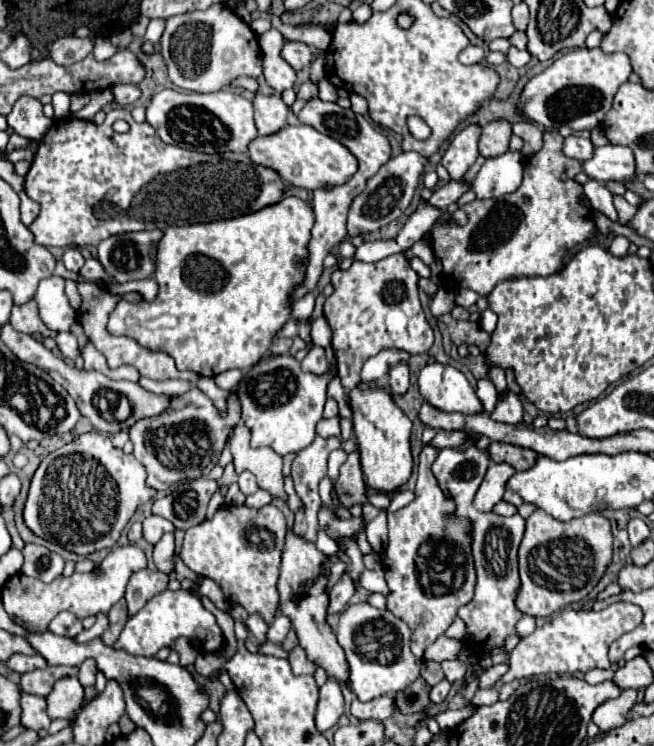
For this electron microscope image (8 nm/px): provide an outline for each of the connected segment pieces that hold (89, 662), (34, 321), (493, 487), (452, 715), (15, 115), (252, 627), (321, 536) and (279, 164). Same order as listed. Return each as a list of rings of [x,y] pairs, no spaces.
[[[87,658],[81,666],[79,666],[79,682],[83,686],[91,686],[95,684],[95,674],[97,674],[97,666],[95,666],[95,660],[93,658]]]
[[[35,300],[25,302],[23,306],[13,306],[9,324],[15,330],[25,332],[25,334],[37,334],[39,332],[39,334],[49,336],[49,338],[55,338],[57,336],[57,332],[47,330],[47,326],[43,326],[43,320],[39,318],[39,308],[35,306]]]
[[[491,462],[483,478],[483,484],[475,494],[475,508],[479,508],[481,512],[489,512],[503,498],[503,492],[507,488],[507,480],[511,478],[511,474],[515,474],[513,466],[507,466],[505,462],[501,464]]]
[[[469,704],[469,706],[465,706],[465,708],[461,708],[461,710],[445,710],[445,712],[441,712],[441,714],[437,716],[437,722],[441,728],[451,730],[453,726],[461,724],[461,722],[467,720],[471,714],[475,714],[475,710],[477,710],[475,704]]]
[[[19,98],[7,116],[7,124],[21,136],[39,142],[53,120],[45,118],[43,106],[37,98]]]
[[[251,614],[251,616],[247,618],[245,626],[247,626],[247,630],[257,638],[257,642],[259,642],[259,644],[263,644],[263,642],[265,642],[265,632],[267,632],[267,628],[269,628],[269,626],[263,622],[263,618],[261,618],[259,614]]]
[[[319,530],[317,540],[315,541],[316,548],[323,552],[326,556],[338,555],[340,560],[346,565],[350,566],[350,558],[345,554],[339,551],[338,545],[336,542],[331,539],[324,530]]]
[[[305,124],[285,126],[271,136],[257,136],[249,144],[249,158],[259,166],[275,170],[287,184],[305,190],[329,190],[331,186],[341,186],[359,168],[351,150],[347,150],[341,142],[335,142],[335,138]]]

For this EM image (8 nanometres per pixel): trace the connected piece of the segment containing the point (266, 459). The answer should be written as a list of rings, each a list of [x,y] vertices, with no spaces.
[[[239,424],[231,434],[231,454],[235,472],[241,474],[245,470],[253,472],[259,488],[267,490],[273,498],[287,500],[287,492],[283,490],[283,474],[281,474],[281,456],[271,448],[251,448],[251,430]]]

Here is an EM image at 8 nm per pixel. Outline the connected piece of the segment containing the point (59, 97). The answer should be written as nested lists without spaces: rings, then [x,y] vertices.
[[[55,92],[53,94],[53,108],[55,108],[55,118],[61,118],[61,116],[69,116],[69,94],[63,94],[63,92]]]

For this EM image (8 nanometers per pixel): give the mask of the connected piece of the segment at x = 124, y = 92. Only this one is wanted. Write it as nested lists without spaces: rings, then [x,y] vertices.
[[[117,84],[113,86],[113,94],[115,94],[115,102],[121,106],[131,106],[141,98],[141,90],[133,84]]]

